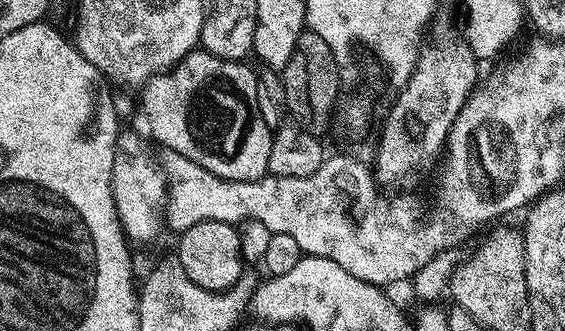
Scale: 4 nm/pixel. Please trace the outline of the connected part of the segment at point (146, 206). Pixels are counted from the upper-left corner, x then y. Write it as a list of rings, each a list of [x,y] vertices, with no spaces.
[[[124,129],[117,136],[113,168],[111,169],[113,200],[117,208],[119,223],[128,239],[151,238],[161,226],[161,203],[165,198],[165,176],[158,165],[151,162],[143,138],[133,131]]]

